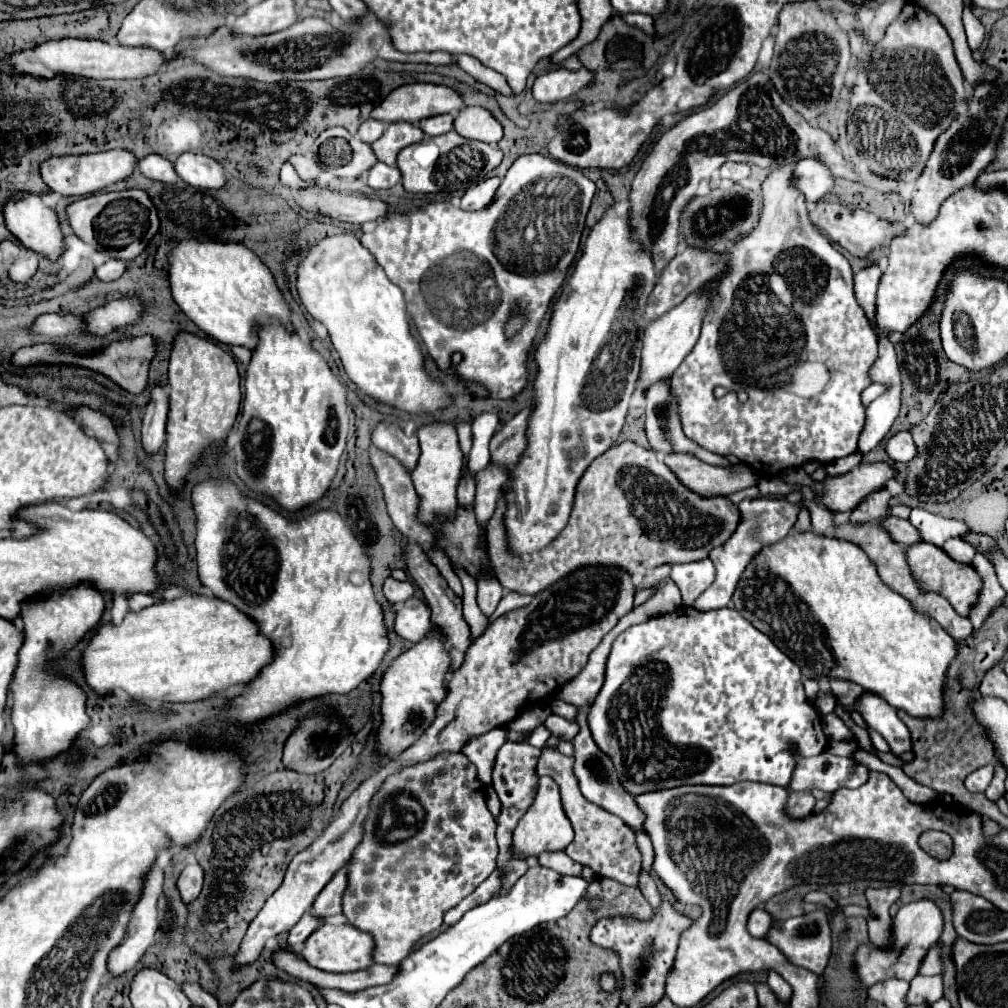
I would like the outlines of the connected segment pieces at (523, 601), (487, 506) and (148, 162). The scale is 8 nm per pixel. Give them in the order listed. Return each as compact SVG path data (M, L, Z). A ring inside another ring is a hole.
M505 592L504 596L500 600L495 612L489 617L489 623L496 620L496 618L502 616L510 610L521 608L528 605L532 600L532 596L520 594L517 592Z
M486 466L476 474L476 500L474 500L474 514L478 520L478 526L482 528L480 542L486 542L486 526L490 516L494 514L496 502L500 498L500 488L508 478L508 470Z
M156 154L138 160L138 168L146 178L156 180L156 182L176 184L180 180L178 174L174 172L174 164L168 162L166 158L162 158L162 156L156 156Z

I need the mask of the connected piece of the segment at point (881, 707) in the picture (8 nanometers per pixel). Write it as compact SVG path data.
M866 692L858 700L856 708L866 724L884 736L884 740L890 744L892 754L900 756L904 752L910 752L910 732L906 724L896 716L896 708L870 692Z

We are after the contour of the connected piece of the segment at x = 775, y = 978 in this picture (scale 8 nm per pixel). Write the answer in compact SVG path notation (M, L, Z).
M768 972L768 986L770 986L772 992L776 994L776 998L780 998L782 1002L790 1002L790 998L792 998L792 988L790 988L788 982L784 982L776 972Z

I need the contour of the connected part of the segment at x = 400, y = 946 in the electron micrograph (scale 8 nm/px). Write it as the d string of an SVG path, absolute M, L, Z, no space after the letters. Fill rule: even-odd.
M438 754L434 760L404 768L400 774L390 776L372 800L370 816L366 818L366 834L360 846L354 850L350 868L350 886L344 894L344 914L348 922L362 932L374 936L376 950L374 960L386 966L398 966L398 962L410 954L414 942L424 934L442 926L442 916L446 910L454 908L460 900L472 894L478 884L482 884L496 868L498 844L496 844L496 820L486 808L486 786L476 778L476 766L462 754ZM396 794L412 796L424 810L424 820L408 838L398 838L396 842L386 842L380 828L382 804L380 800L394 800Z

